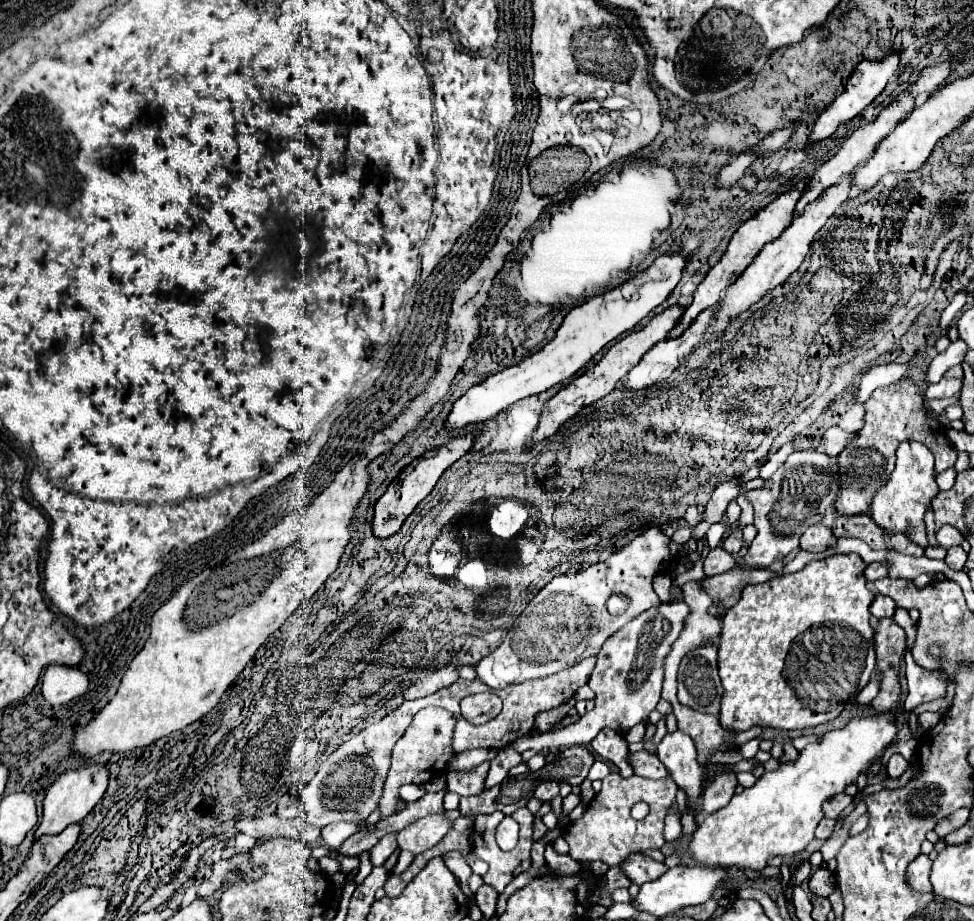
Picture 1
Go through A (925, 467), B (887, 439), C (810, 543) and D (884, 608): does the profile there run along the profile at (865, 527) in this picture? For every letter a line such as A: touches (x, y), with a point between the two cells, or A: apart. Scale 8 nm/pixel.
A: touches (895, 533)
B: touches (853, 515)
C: touches (833, 533)
D: apart

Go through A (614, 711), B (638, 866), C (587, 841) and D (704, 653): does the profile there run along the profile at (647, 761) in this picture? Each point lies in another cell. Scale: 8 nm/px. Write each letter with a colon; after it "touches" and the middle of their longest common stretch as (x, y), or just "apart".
A: apart
B: apart
C: touches (650, 778)
D: apart

